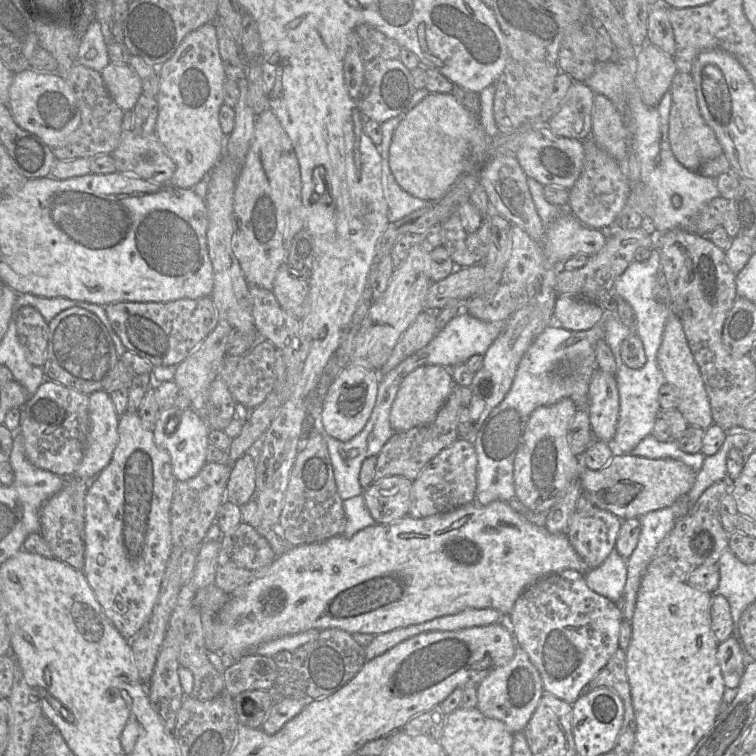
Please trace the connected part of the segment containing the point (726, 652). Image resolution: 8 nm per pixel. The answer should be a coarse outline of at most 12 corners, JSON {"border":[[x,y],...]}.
{"border":[[733,636],[719,643],[725,687],[737,689],[746,667]]}

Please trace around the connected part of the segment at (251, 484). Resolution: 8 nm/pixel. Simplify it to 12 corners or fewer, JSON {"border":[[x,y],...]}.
{"border":[[255,453],[231,467],[226,499],[240,507],[254,499]]}

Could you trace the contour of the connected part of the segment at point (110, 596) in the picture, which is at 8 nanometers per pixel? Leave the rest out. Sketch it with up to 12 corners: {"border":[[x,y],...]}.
{"border":[[138,412],[86,491],[83,572],[131,641],[172,550],[177,480]]}

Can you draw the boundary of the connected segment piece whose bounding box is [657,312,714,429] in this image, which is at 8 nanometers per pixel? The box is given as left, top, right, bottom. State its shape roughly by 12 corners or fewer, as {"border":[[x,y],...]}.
{"border":[[671,312],[657,361],[688,424],[714,423],[683,323]]}

